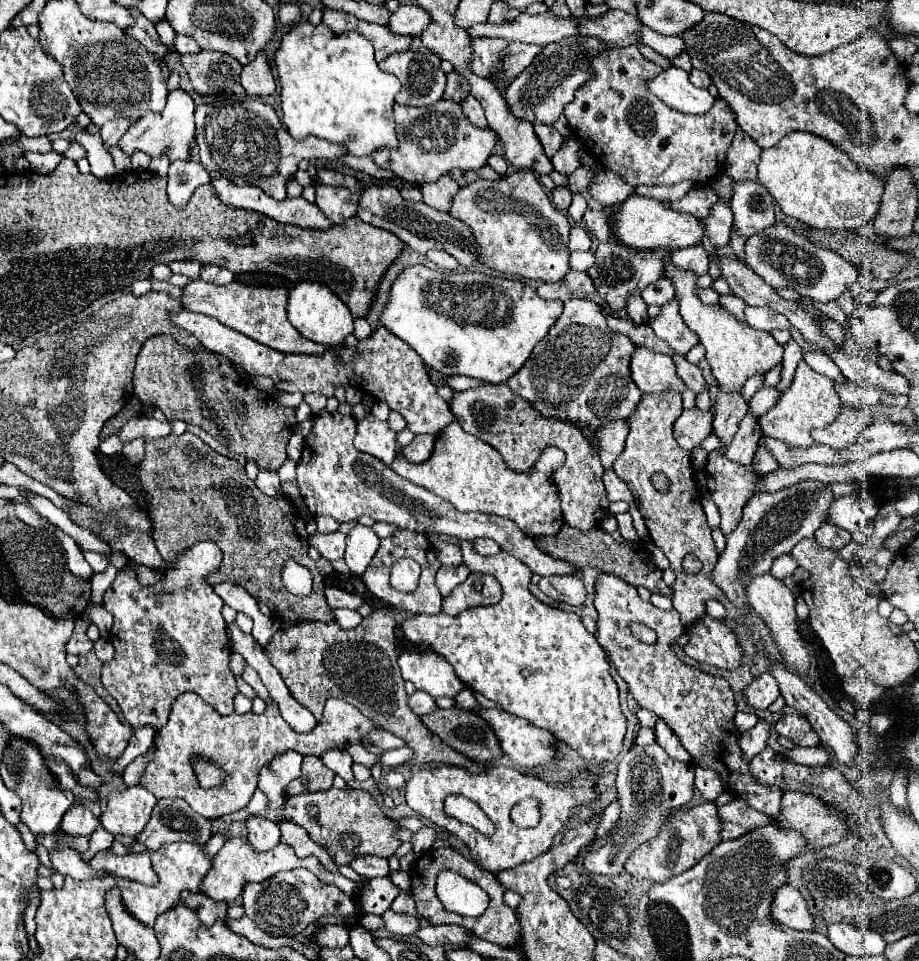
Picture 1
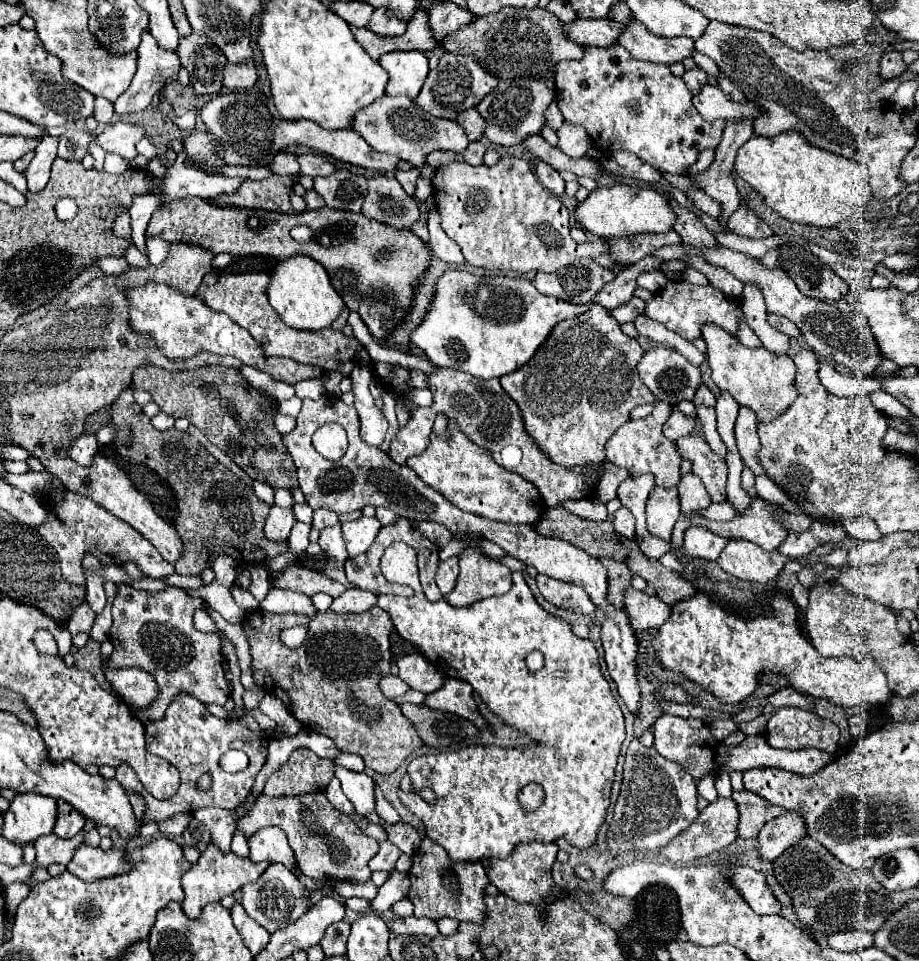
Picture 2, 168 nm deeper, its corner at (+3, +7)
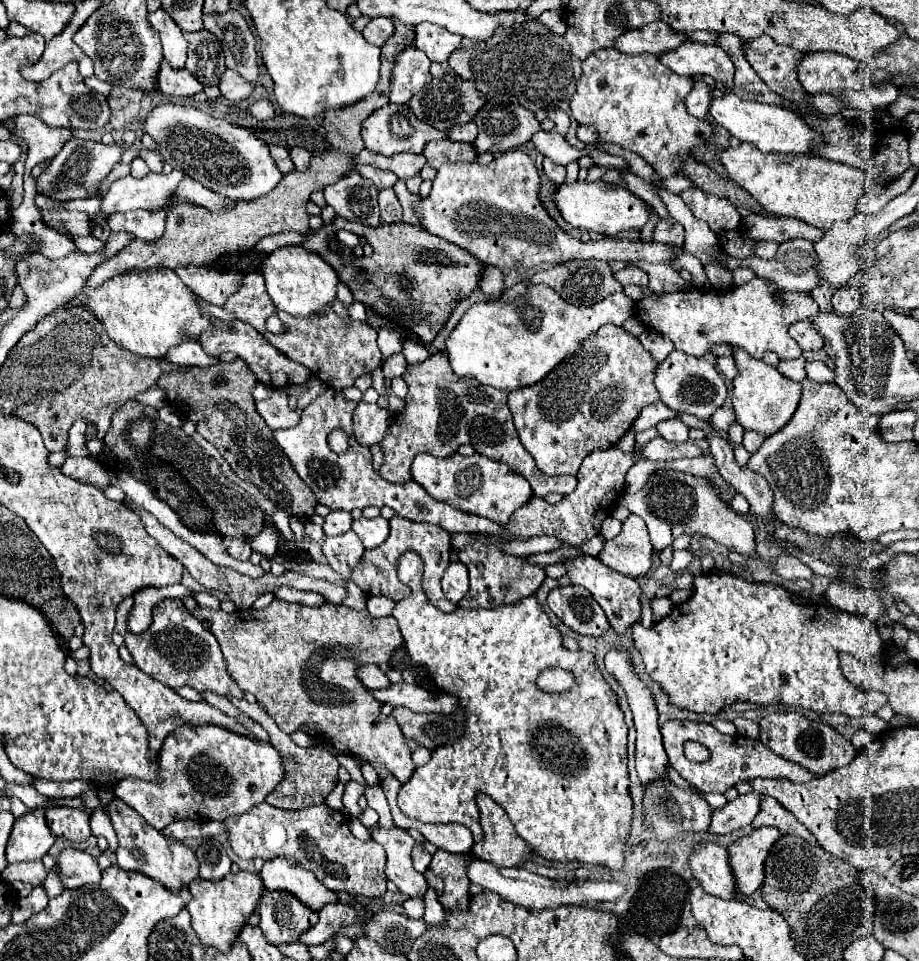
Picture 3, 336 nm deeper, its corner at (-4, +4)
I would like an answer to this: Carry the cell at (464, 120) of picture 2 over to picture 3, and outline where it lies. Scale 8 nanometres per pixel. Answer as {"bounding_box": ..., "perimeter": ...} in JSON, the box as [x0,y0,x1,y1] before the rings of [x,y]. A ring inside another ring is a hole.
{"bounding_box":[448,121,476,143],"perimeter":[[[470,121],[466,125],[456,125],[452,129],[448,129],[448,139],[450,141],[460,141],[460,143],[472,143],[472,139],[476,139],[476,125]]]}

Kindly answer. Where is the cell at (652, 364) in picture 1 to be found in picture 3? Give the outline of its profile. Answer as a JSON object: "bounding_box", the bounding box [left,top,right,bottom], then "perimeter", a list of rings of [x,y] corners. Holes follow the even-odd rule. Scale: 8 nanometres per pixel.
{"bounding_box":[656,351,728,419],"perimeter":[[[672,351],[658,365],[656,389],[660,393],[660,399],[664,403],[668,403],[668,407],[672,407],[680,413],[700,417],[700,419],[708,419],[716,409],[720,409],[726,401],[726,395],[728,395],[724,379],[720,377],[720,373],[716,371],[716,367],[710,361],[706,361],[704,357],[698,359],[698,357],[686,355],[682,351]]]}

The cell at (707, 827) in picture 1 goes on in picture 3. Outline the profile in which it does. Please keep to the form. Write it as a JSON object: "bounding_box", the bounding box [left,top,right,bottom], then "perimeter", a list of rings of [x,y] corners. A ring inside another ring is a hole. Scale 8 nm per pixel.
{"bounding_box":[710,791,762,835],"perimeter":[[[756,791],[748,795],[738,795],[734,801],[728,801],[726,807],[714,811],[710,833],[728,835],[736,829],[748,827],[756,817],[756,813],[760,811],[760,803],[762,803],[762,795]]]}

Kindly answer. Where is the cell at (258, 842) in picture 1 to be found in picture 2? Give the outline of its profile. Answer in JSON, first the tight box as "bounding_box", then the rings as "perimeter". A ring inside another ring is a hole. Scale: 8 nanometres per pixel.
{"bounding_box":[247,826,295,870],"perimeter":[[[269,826],[269,828],[261,828],[255,834],[251,834],[247,838],[247,846],[249,846],[249,858],[253,858],[255,862],[283,862],[289,870],[295,870],[295,858],[293,858],[293,850],[287,844],[287,836],[285,832],[281,832],[281,828],[277,826]]]}

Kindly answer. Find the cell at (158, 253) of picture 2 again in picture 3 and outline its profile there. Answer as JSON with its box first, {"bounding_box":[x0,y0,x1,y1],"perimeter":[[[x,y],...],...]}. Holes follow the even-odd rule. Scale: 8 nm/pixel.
{"bounding_box":[108,211,166,241],"perimeter":[[[128,211],[124,215],[112,215],[108,225],[112,231],[132,231],[136,237],[144,239],[144,241],[152,241],[158,239],[164,233],[164,219],[166,213],[158,211],[156,215],[152,215],[150,211]]]}

